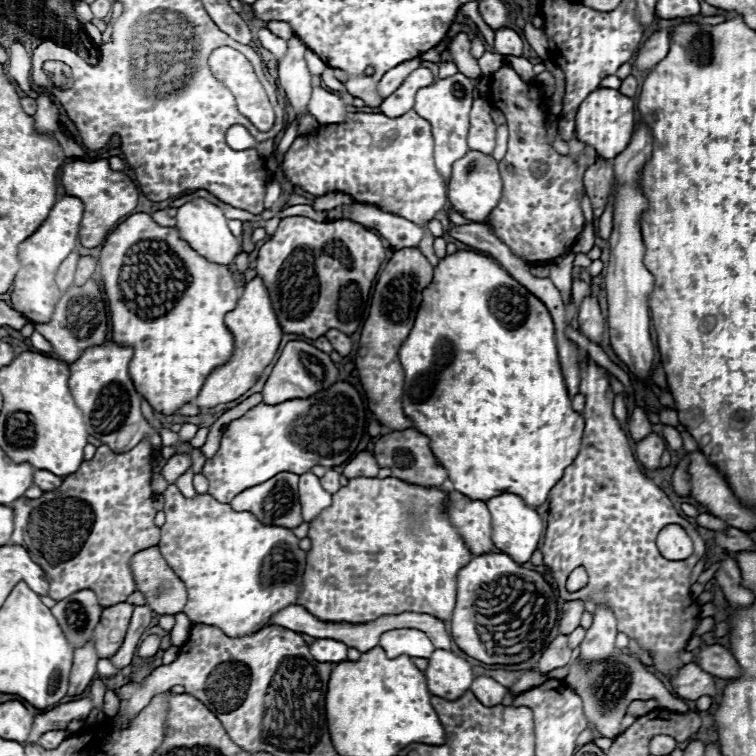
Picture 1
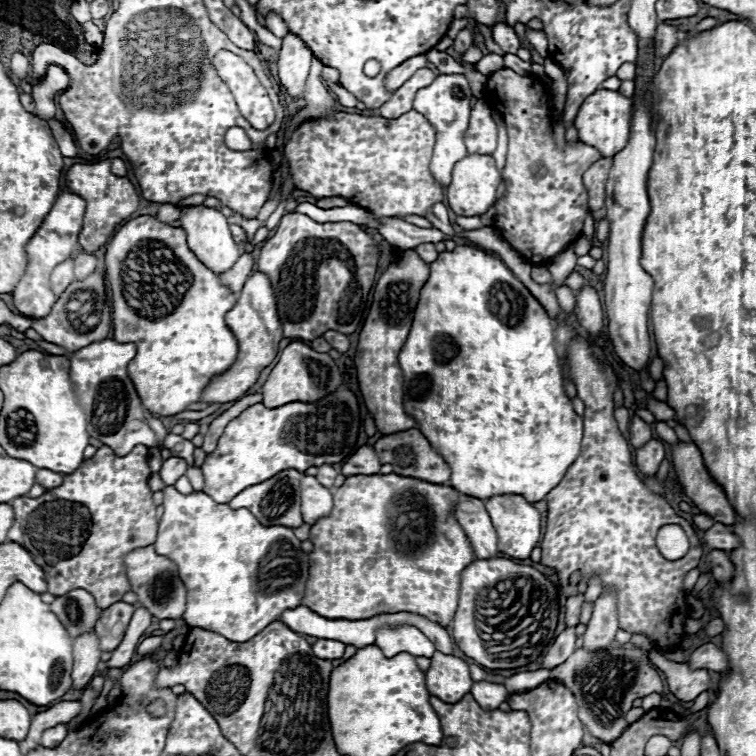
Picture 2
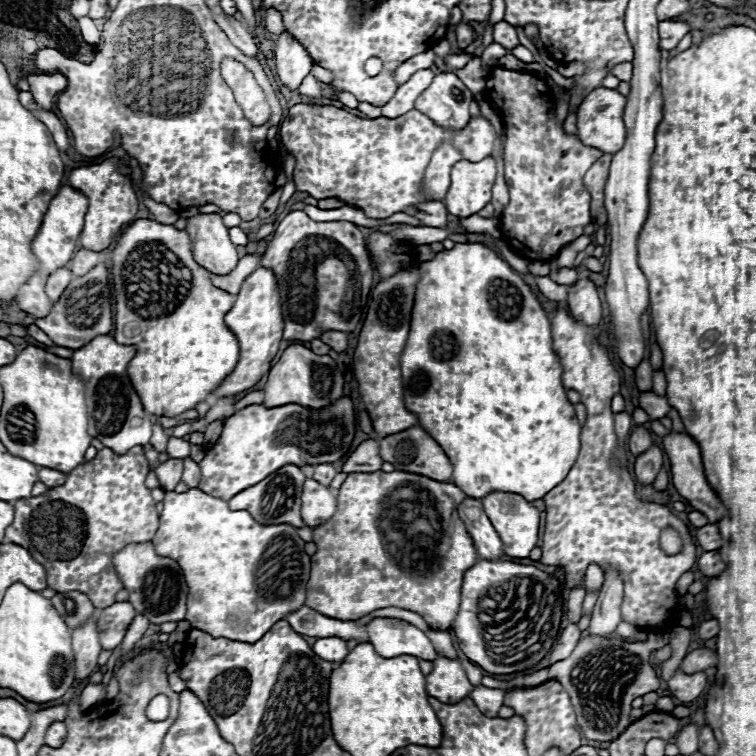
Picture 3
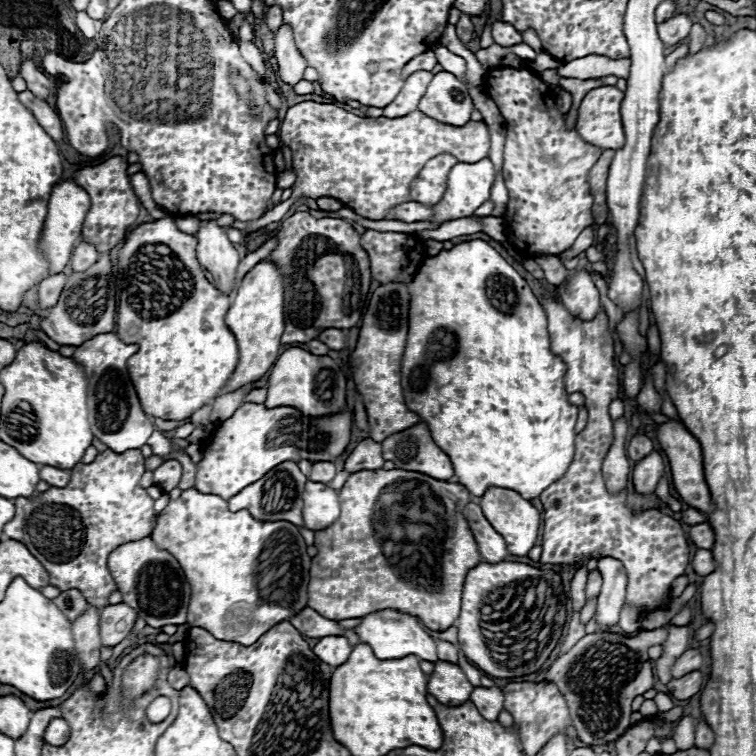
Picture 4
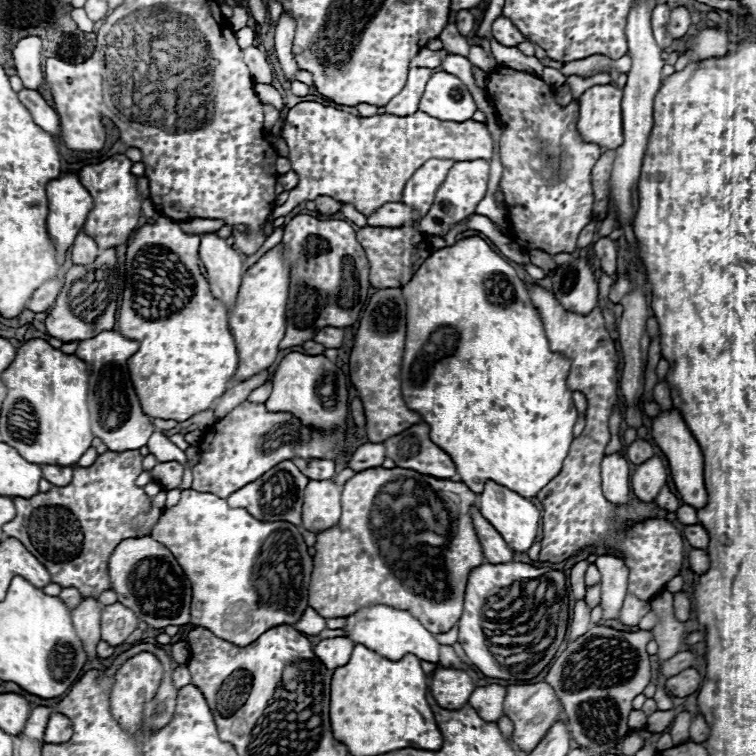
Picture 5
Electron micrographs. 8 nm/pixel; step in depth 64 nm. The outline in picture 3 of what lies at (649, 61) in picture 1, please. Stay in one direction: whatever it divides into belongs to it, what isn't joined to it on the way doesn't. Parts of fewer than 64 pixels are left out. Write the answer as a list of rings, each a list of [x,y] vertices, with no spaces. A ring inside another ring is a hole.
[[[664,20],[660,22],[660,48],[672,50],[678,46],[678,42],[690,32],[688,22],[684,20]]]

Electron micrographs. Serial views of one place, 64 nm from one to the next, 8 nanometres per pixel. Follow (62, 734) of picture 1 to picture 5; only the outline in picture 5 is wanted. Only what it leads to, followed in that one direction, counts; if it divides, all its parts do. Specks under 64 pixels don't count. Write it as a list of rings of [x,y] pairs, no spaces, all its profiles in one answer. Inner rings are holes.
[[[52,712],[50,718],[48,718],[44,740],[46,742],[54,742],[54,744],[62,744],[62,742],[68,742],[70,736],[72,736],[70,720],[60,712]]]

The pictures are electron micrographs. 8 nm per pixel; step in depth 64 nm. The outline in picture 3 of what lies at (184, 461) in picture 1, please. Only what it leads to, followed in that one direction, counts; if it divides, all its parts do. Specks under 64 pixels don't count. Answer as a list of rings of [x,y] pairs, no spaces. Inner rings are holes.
[[[170,458],[164,464],[160,464],[154,472],[156,472],[156,476],[160,480],[160,486],[164,490],[174,490],[176,484],[180,482],[180,478],[182,478],[182,470],[184,470],[182,460],[180,458]]]

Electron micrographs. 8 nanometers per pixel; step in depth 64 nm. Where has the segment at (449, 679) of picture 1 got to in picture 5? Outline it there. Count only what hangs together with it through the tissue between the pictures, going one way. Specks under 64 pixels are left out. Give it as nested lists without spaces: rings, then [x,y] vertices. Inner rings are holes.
[[[436,668],[432,674],[432,696],[446,710],[462,708],[468,702],[474,688],[476,684],[464,670]]]

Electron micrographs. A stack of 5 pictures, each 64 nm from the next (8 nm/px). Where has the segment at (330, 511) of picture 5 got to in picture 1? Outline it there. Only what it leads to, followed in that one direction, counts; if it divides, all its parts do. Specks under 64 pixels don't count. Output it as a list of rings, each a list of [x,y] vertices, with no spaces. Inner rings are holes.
[[[306,472],[300,476],[300,504],[304,522],[312,522],[322,510],[332,504],[332,494],[320,486],[320,478]]]

